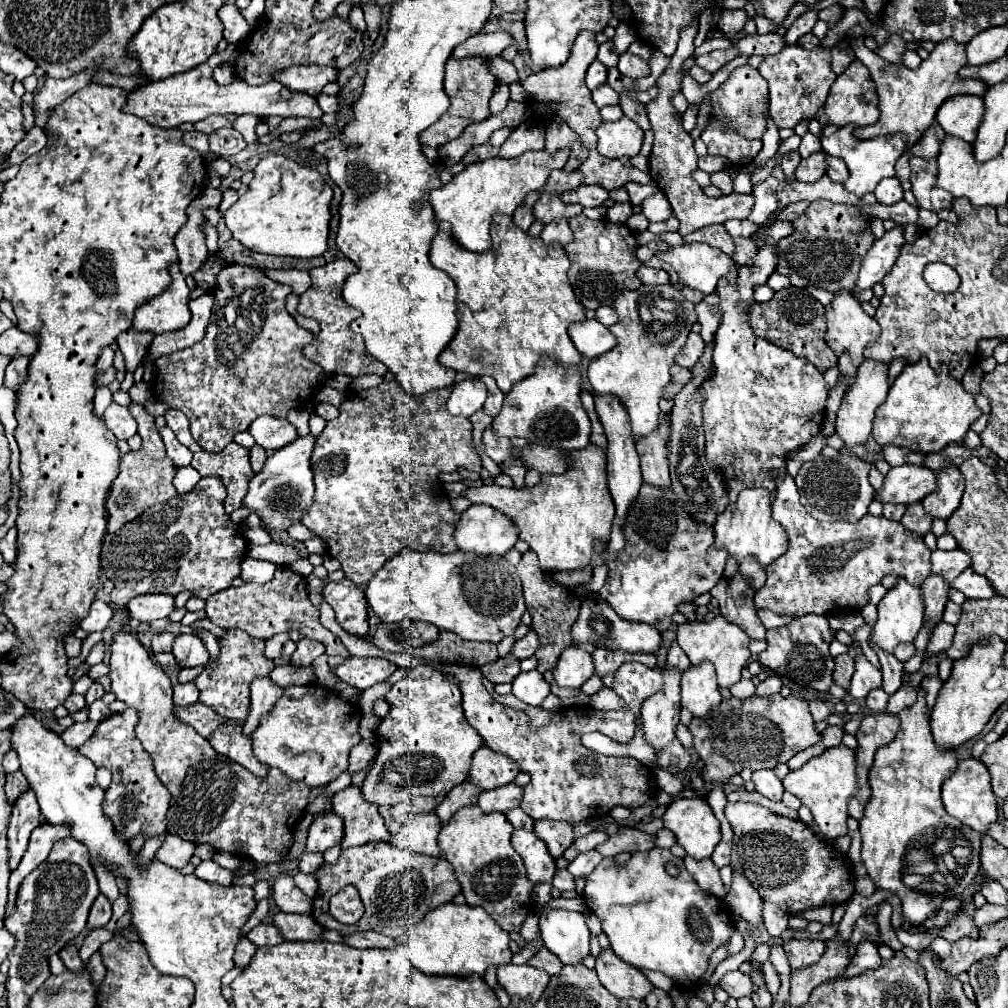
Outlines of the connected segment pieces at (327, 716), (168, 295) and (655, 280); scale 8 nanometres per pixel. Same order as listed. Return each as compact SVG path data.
M319 684L289 686L275 702L269 716L263 716L253 738L253 754L269 768L279 768L287 778L305 782L311 788L323 788L347 770L349 750L359 744L359 720L361 710L335 696L329 688Z
M171 264L169 274L173 278L171 286L163 290L159 296L153 296L147 304L139 306L133 318L133 328L143 332L149 330L153 334L163 334L171 330L179 330L187 326L191 320L189 312L189 288L185 284L185 276L179 272L179 264Z
M641 266L637 270L637 278L643 282L643 284L663 284L663 282L669 282L669 276L661 276L663 270L657 270L657 268L647 268L647 266Z

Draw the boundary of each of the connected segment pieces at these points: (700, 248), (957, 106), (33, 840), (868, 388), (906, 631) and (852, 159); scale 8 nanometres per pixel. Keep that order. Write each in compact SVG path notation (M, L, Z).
M683 244L671 246L667 252L655 252L657 258L667 262L679 276L681 284L701 290L705 294L713 294L717 280L727 278L735 280L737 266L719 248L711 248L709 244Z
M959 94L941 104L941 108L937 110L937 122L947 134L957 136L965 142L973 142L983 120L983 112L983 98Z
M41 824L37 826L33 832L31 832L31 838L29 838L29 848L19 864L19 868L15 872L11 872L11 880L9 880L9 904L7 904L7 914L11 914L11 908L15 906L15 894L19 890L19 884L23 882L23 878L33 870L37 868L45 858L47 854L51 852L53 848L53 842L65 838L65 836L71 836L69 834L71 828L67 828L67 824Z
M865 360L859 366L859 372L855 376L855 384L851 384L851 388L847 388L841 408L837 412L837 434L841 436L841 440L845 442L845 448L851 448L855 444L865 444L869 434L871 434L871 422L875 416L877 406L881 406L887 398L889 392L889 366L879 362L879 360Z
M899 578L897 586L891 588L887 596L877 604L877 624L873 628L873 640L877 642L879 648L893 652L897 644L913 642L921 626L923 626L923 598L919 596L919 588Z
M843 126L839 128L835 134L831 134L829 138L823 138L823 150L831 156L839 156L847 168L849 168L849 180L845 182L845 188L857 196L863 196L867 192L873 192L875 186L883 180L883 178L891 178L895 176L895 162L897 158L905 152L907 148L907 136L899 134L899 136L881 136L875 140L855 140L853 136L855 126Z

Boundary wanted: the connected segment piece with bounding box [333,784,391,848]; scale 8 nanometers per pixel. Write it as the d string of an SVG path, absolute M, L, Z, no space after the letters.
M351 784L337 792L333 796L333 812L345 820L343 848L369 842L391 842L391 834L387 832L377 806L363 800L361 788Z

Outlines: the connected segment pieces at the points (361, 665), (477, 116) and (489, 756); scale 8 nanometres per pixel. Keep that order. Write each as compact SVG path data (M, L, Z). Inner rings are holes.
M347 658L335 668L335 676L357 690L365 690L387 680L395 670L397 664L385 658Z
M471 56L471 58L461 58L461 60L449 58L445 64L443 90L449 96L451 106L435 124L431 124L427 130L423 130L419 134L421 146L439 148L439 146L459 138L465 126L469 126L473 122L483 122L485 118L489 118L489 98L495 92L495 86L497 86L497 78L489 72L487 58L481 58L481 56Z
M481 746L473 756L469 778L483 790L491 790L513 782L519 772L519 766L509 756L497 754L491 748Z

